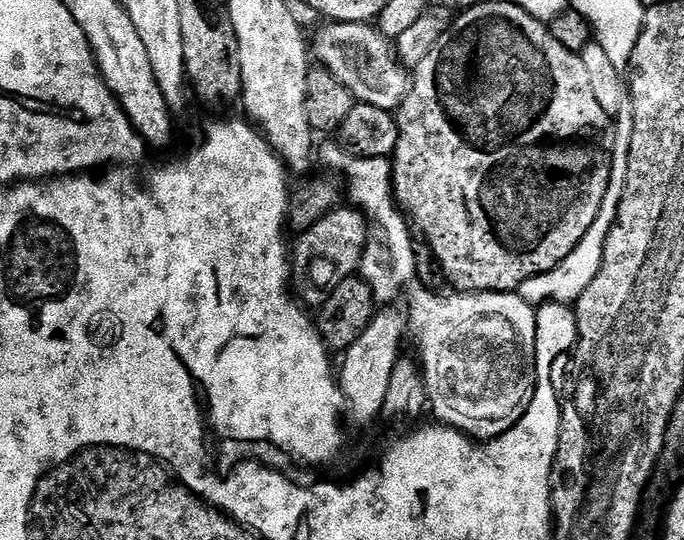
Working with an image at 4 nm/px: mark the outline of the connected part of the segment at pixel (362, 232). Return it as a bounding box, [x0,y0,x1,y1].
[290,206,369,306]

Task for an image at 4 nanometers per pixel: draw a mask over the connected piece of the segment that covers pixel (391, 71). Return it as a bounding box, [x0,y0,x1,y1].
[312,21,411,112]

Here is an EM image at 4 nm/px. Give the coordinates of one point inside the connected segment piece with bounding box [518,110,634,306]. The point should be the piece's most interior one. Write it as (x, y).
(563, 285)

